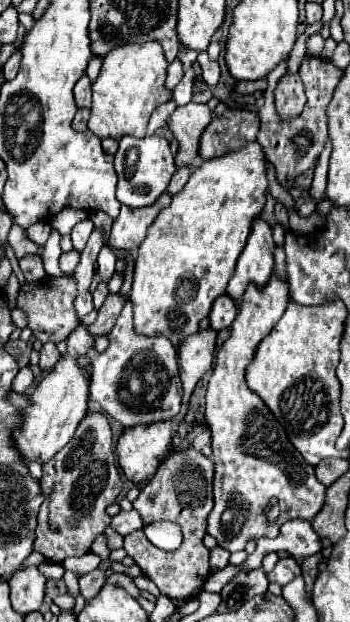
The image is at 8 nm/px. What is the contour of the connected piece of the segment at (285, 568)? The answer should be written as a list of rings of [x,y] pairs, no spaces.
[[[282,557],[282,559],[278,559],[276,567],[270,573],[266,573],[266,575],[268,575],[270,583],[276,581],[278,585],[286,585],[294,577],[302,575],[302,569],[300,569],[300,565],[298,565],[298,561],[294,557]]]

